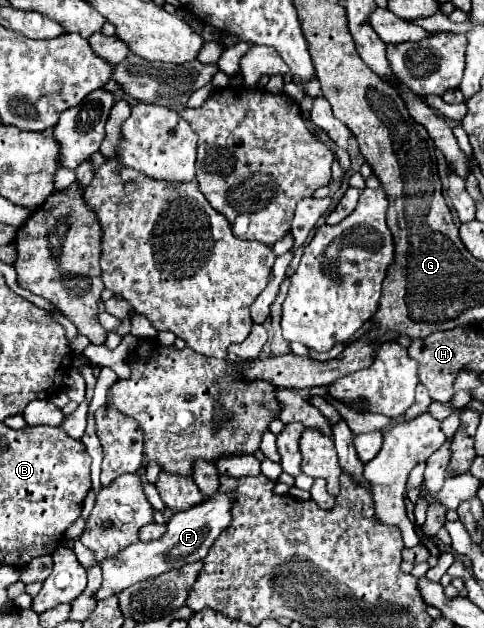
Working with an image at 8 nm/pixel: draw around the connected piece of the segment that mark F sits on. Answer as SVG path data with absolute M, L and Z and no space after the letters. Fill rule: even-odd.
M234 492L228 494L216 494L214 498L186 510L186 512L176 512L166 528L168 532L160 538L160 540L152 540L152 542L136 542L134 546L128 546L126 550L122 550L122 554L118 554L118 558L108 558L108 562L102 562L102 586L96 592L96 598L108 598L114 594L120 594L124 588L146 580L146 578L154 578L160 576L164 572L170 572L172 568L182 568L188 562L196 562L202 560L210 546L214 544L214 540L230 526L232 522L232 506L234 506Z

